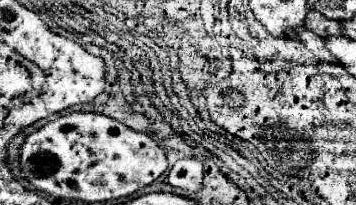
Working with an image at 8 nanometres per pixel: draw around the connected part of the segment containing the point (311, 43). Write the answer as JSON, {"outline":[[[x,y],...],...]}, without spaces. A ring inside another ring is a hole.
{"outline":[[[307,29],[295,31],[295,35],[301,39],[301,43],[303,43],[317,59],[321,59],[321,61],[325,61],[325,63],[333,63],[333,55],[327,51],[323,37],[313,35],[313,31],[307,31]]]}

